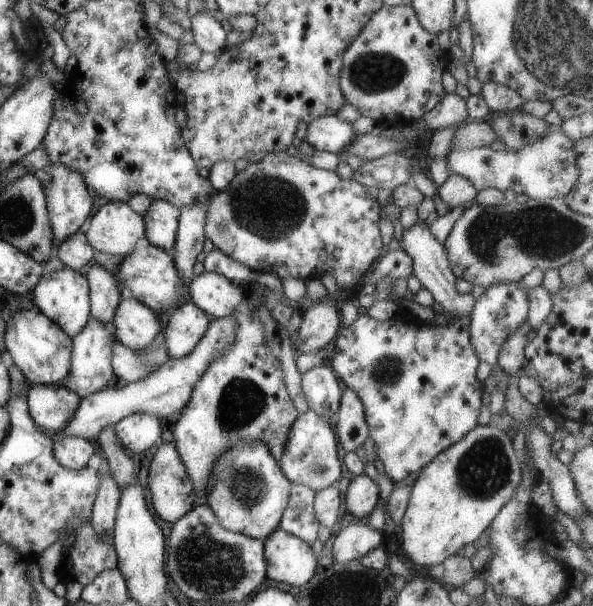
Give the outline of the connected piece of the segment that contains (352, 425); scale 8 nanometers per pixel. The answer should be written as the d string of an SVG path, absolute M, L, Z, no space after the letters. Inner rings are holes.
M351 387L343 390L338 412L339 421L333 427L345 451L354 451L359 446L363 446L367 437L370 437L368 422L365 418L365 405Z

